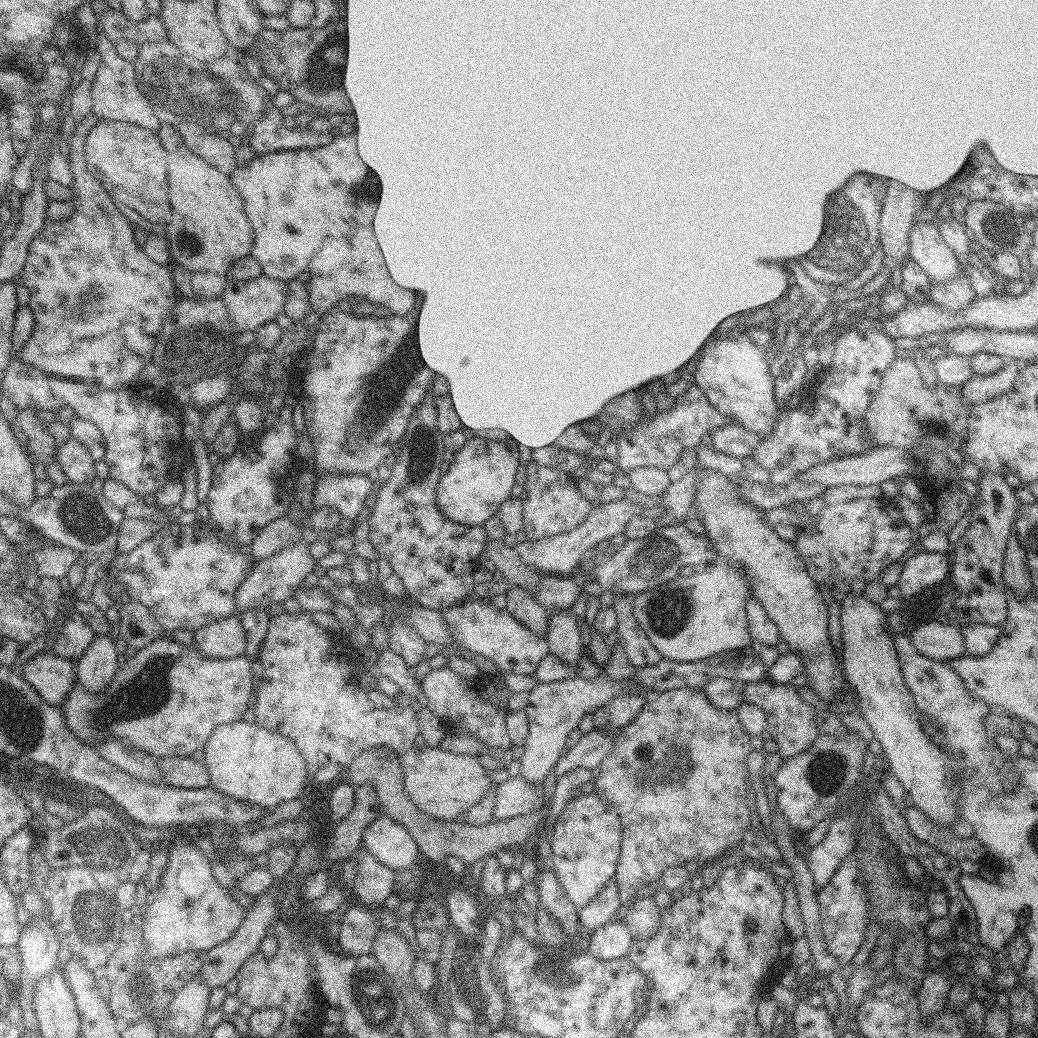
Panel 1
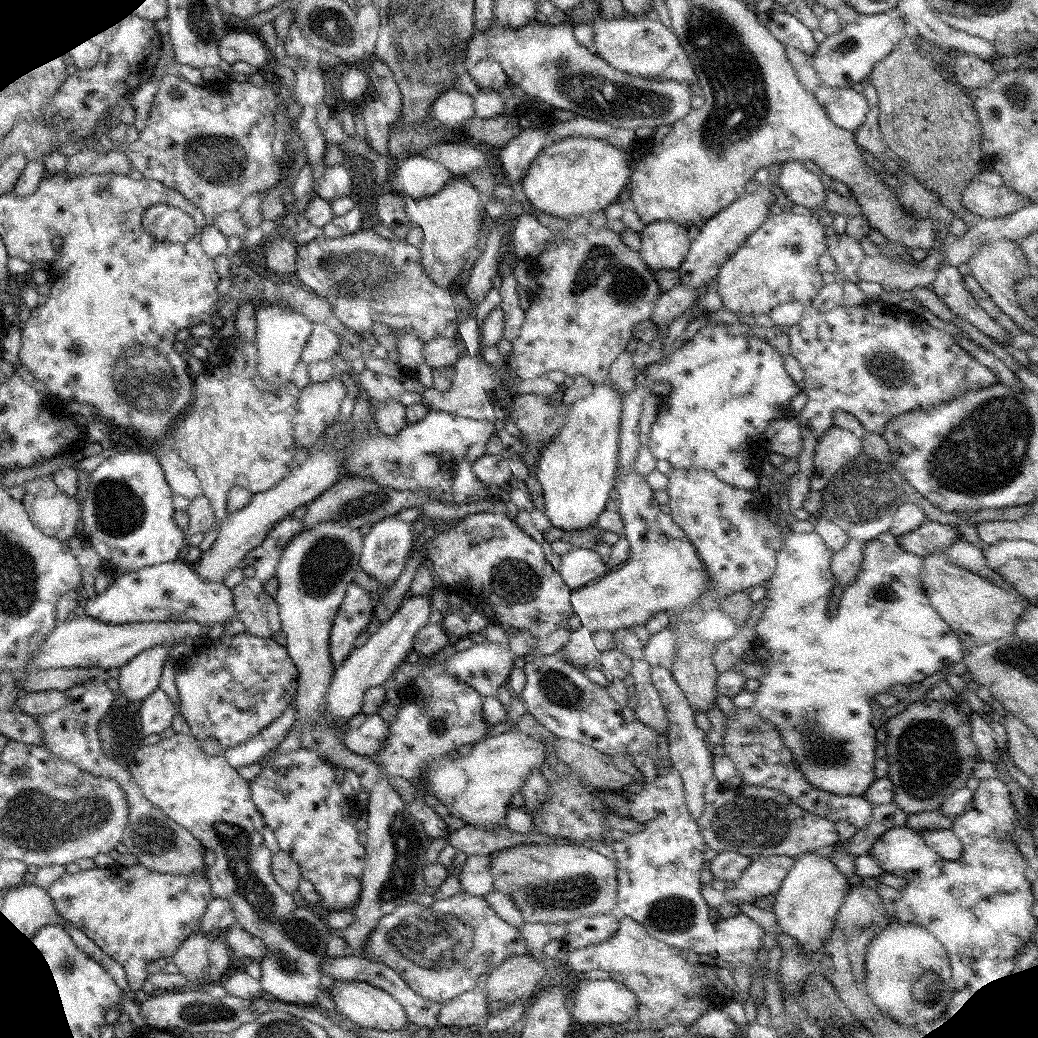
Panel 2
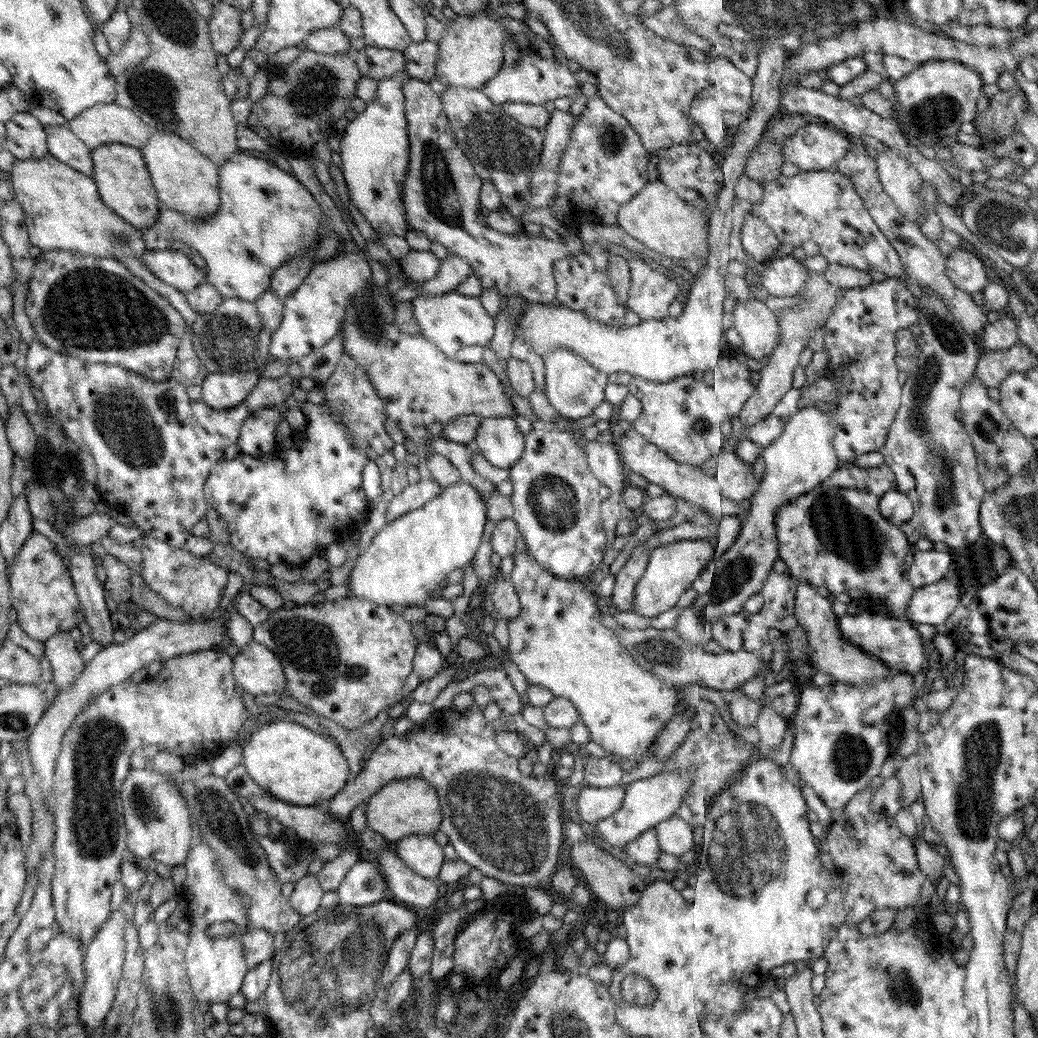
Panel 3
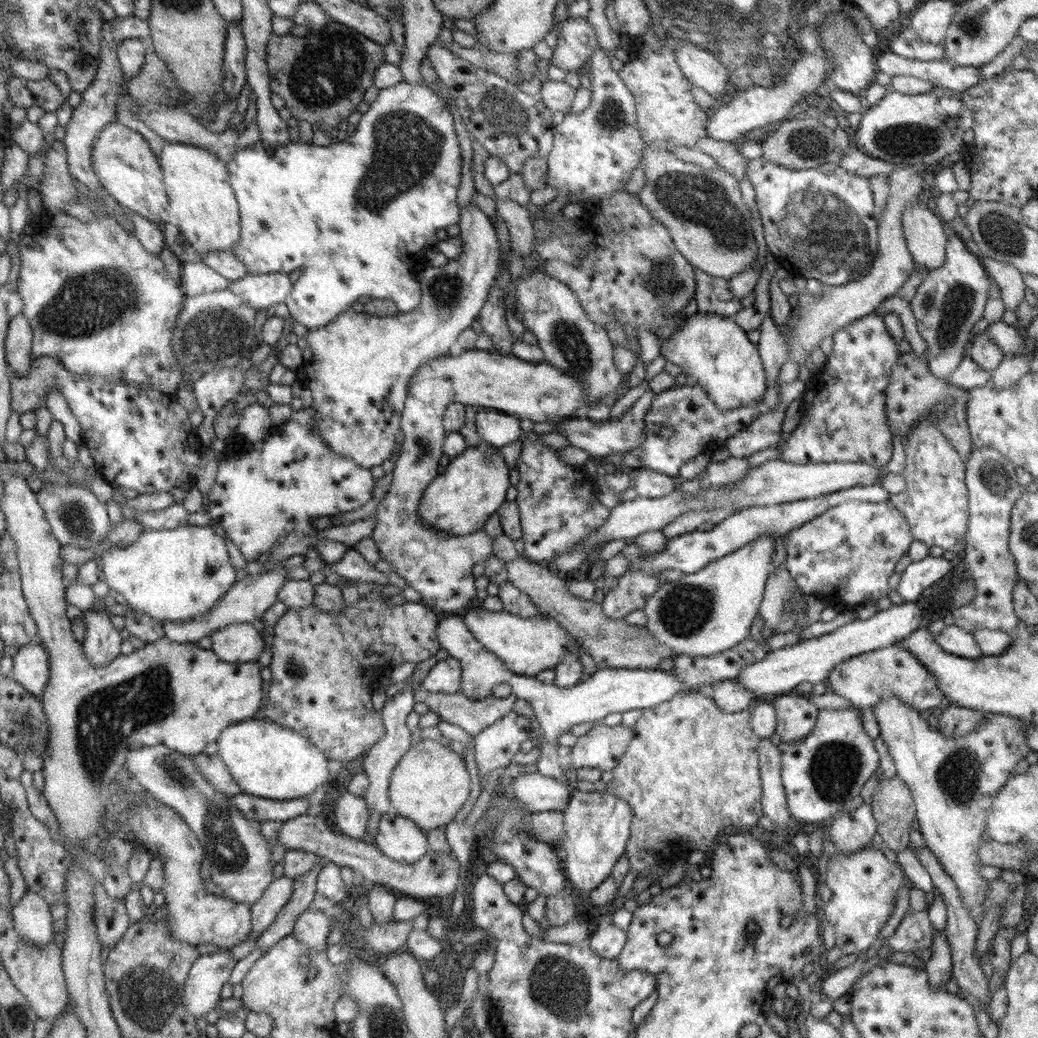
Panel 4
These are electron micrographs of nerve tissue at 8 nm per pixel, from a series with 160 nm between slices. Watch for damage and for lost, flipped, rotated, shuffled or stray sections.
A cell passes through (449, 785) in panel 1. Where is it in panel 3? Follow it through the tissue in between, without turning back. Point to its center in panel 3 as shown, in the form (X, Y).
(409, 807)

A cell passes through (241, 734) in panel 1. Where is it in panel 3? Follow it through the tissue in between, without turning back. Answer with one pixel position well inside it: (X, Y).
(293, 763)

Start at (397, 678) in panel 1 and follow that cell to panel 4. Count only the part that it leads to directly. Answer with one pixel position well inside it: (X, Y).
(456, 709)

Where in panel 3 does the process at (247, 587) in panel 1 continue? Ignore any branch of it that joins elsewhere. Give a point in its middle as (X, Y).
(165, 640)

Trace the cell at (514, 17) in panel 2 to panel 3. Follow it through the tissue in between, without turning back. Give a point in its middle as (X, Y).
(258, 945)

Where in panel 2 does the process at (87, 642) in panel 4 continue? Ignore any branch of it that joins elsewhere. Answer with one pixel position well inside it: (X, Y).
(804, 188)

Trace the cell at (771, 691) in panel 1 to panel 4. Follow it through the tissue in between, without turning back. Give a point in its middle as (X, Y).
(796, 715)

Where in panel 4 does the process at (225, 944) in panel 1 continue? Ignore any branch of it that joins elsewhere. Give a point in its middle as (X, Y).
(278, 894)

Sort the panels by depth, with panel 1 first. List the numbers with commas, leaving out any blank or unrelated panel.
1, 4, 2, 3

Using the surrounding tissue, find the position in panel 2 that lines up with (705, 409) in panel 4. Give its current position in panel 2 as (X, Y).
(433, 730)

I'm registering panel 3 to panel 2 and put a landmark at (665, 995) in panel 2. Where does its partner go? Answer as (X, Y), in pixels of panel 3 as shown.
(662, 73)

